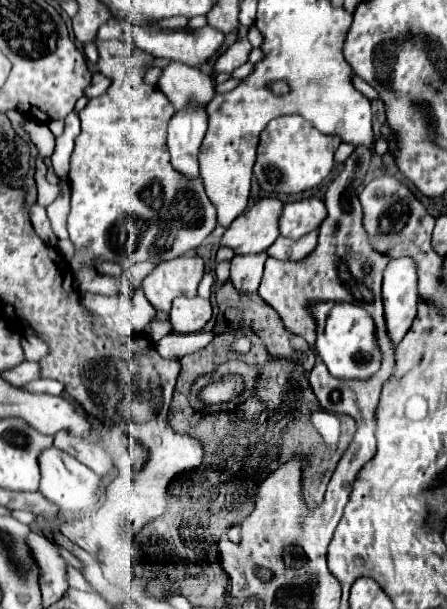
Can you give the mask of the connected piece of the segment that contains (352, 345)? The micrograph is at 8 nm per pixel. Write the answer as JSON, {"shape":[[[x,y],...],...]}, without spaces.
{"shape":[[[332,302],[328,308],[320,306],[320,310],[316,312],[316,322],[318,322],[316,350],[332,376],[346,380],[350,378],[366,380],[380,370],[382,350],[376,338],[376,324],[364,308],[348,302]]]}

